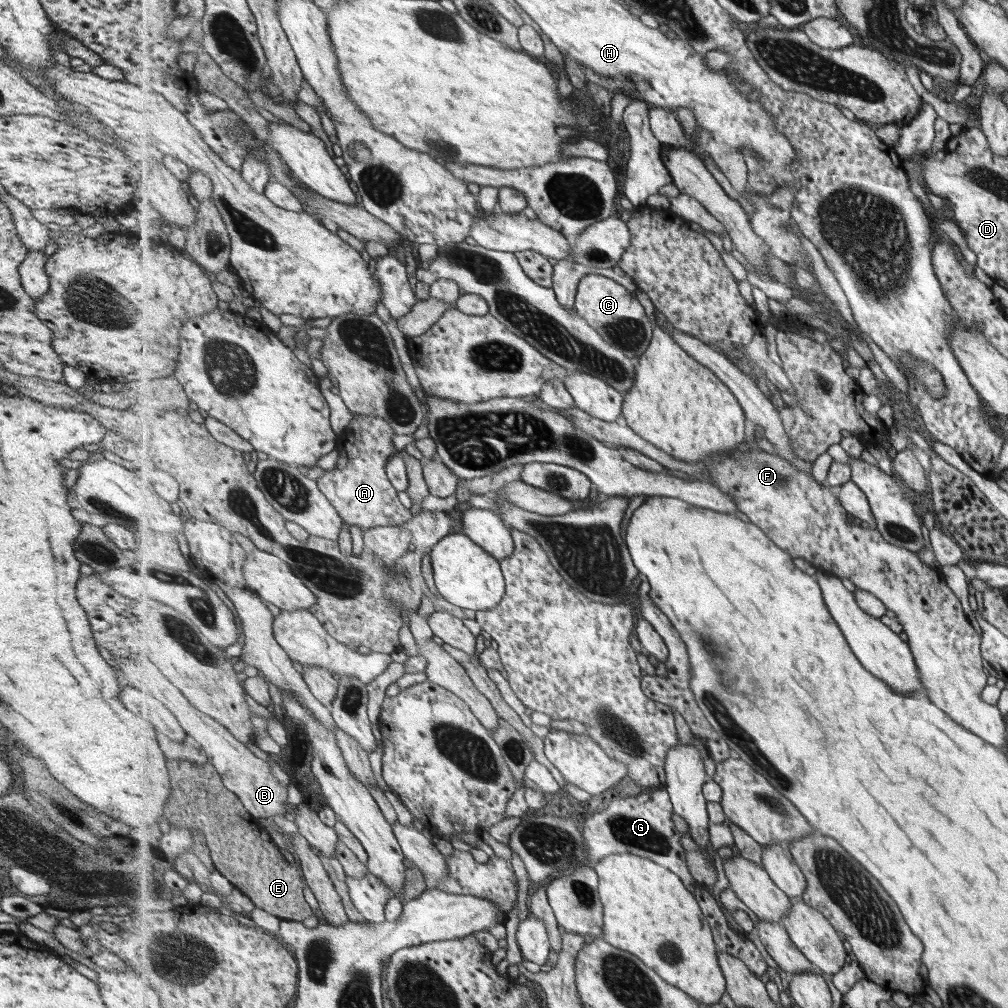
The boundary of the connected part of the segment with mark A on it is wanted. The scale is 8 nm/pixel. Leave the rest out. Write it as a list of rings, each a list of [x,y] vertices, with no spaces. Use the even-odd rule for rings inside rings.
[[[354,414],[348,428],[341,434],[338,448],[342,454],[338,465],[333,470],[317,470],[314,474],[319,490],[333,503],[342,519],[350,525],[356,525],[364,532],[367,529],[386,526],[402,526],[413,518],[411,510],[405,508],[399,500],[398,490],[389,480],[386,466],[391,455],[397,453],[393,446],[393,434],[395,429],[380,416],[369,416],[368,414]]]

